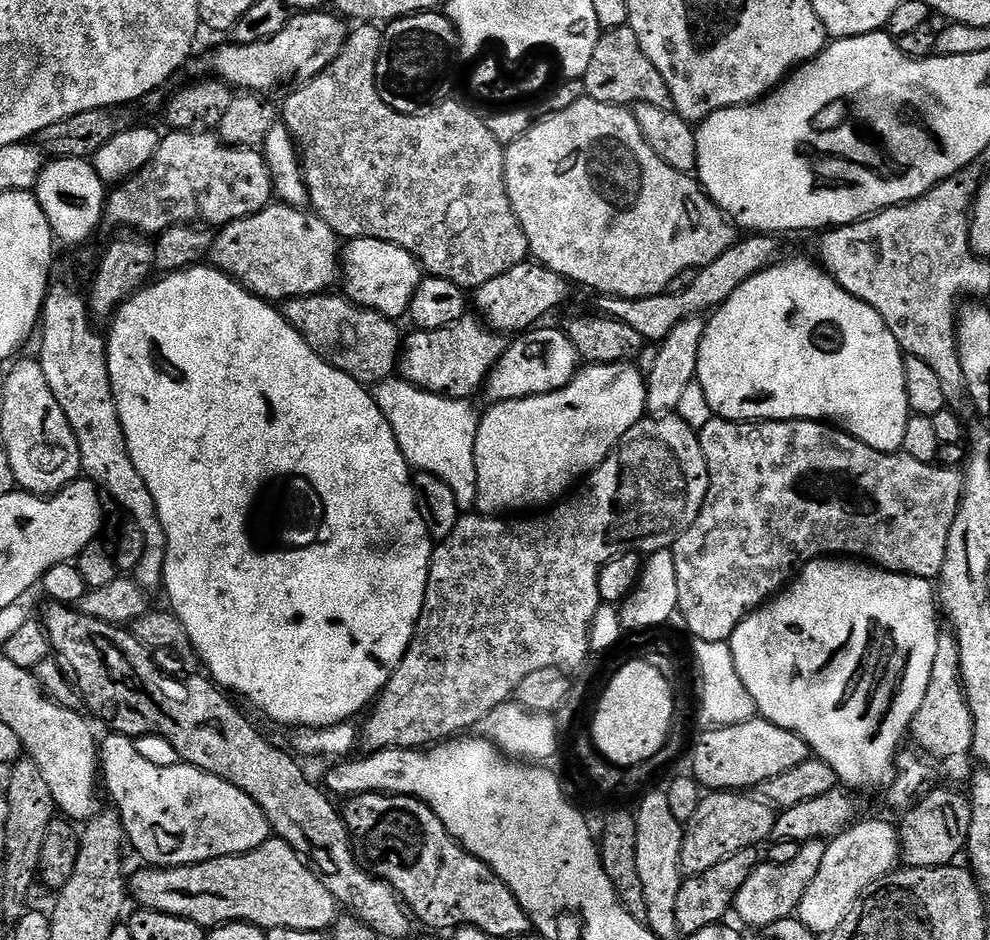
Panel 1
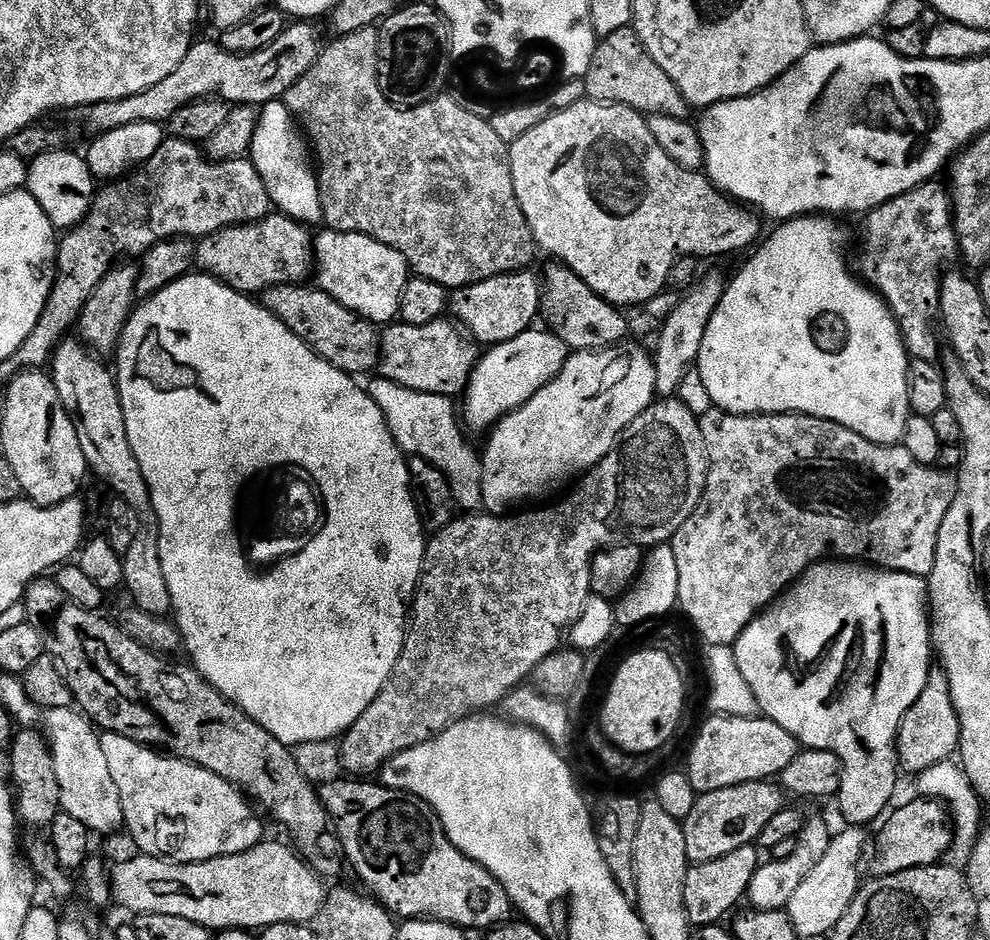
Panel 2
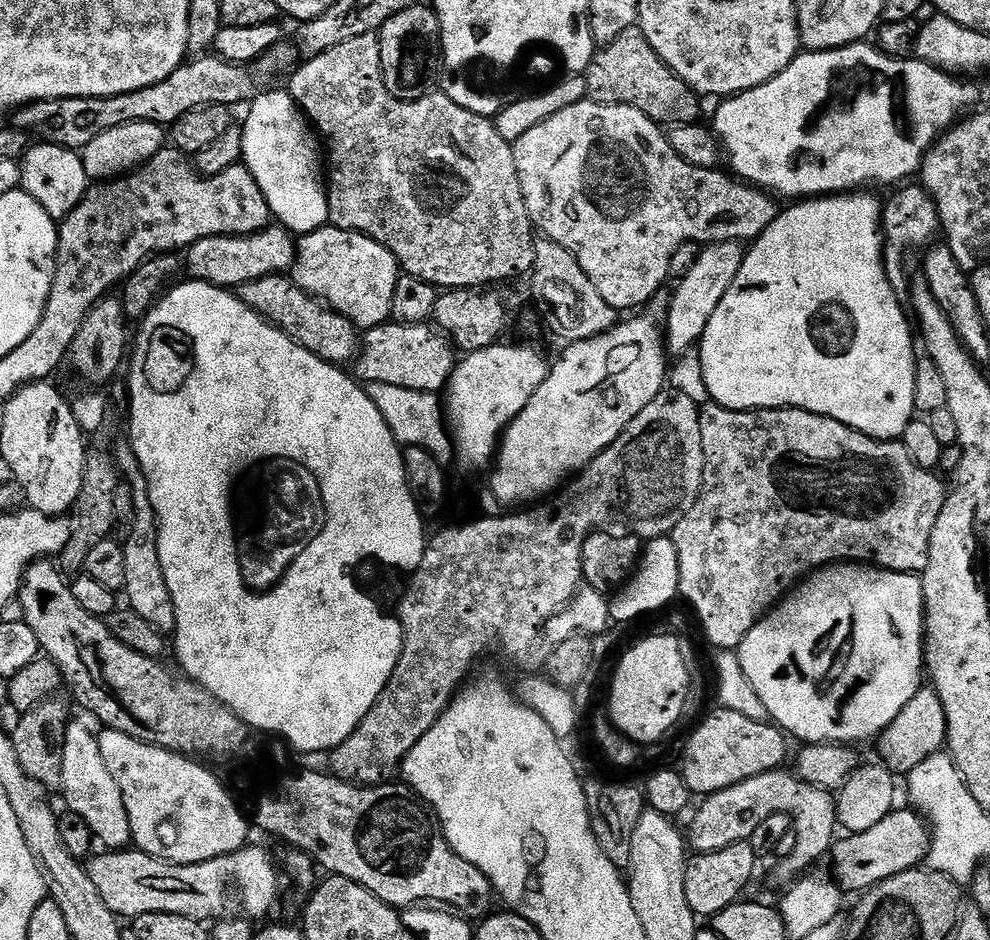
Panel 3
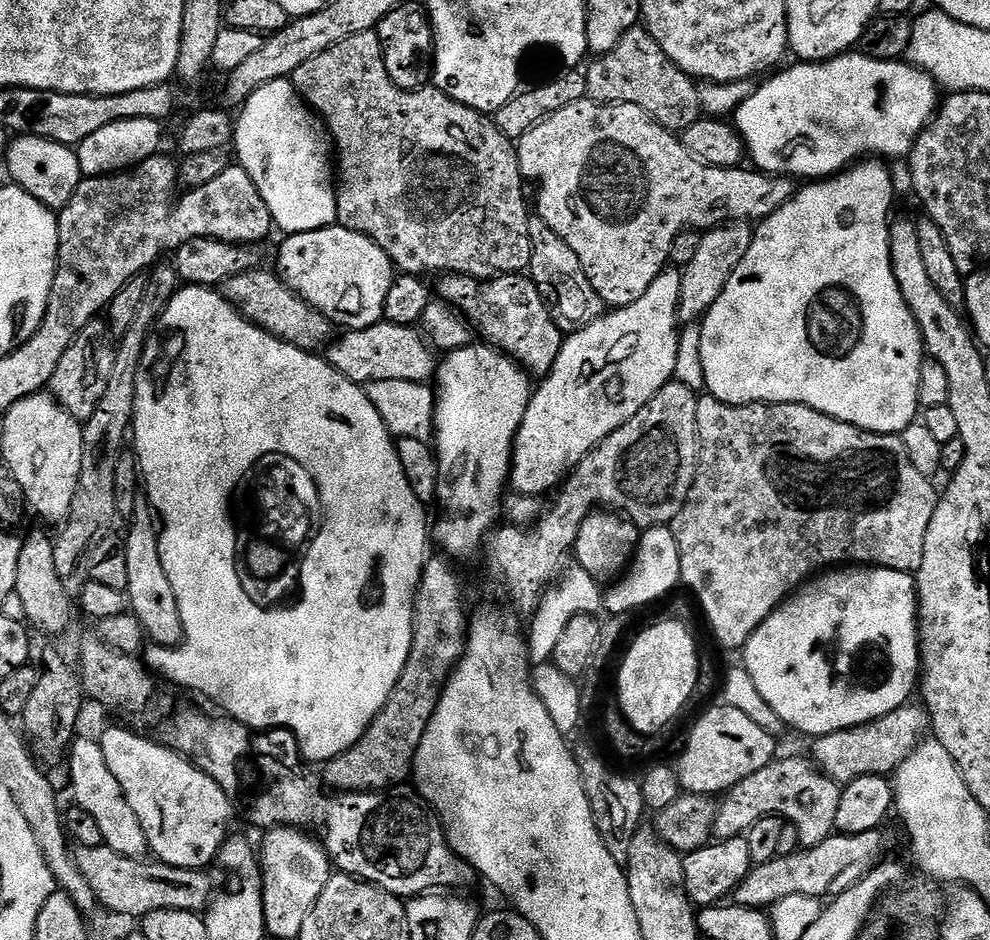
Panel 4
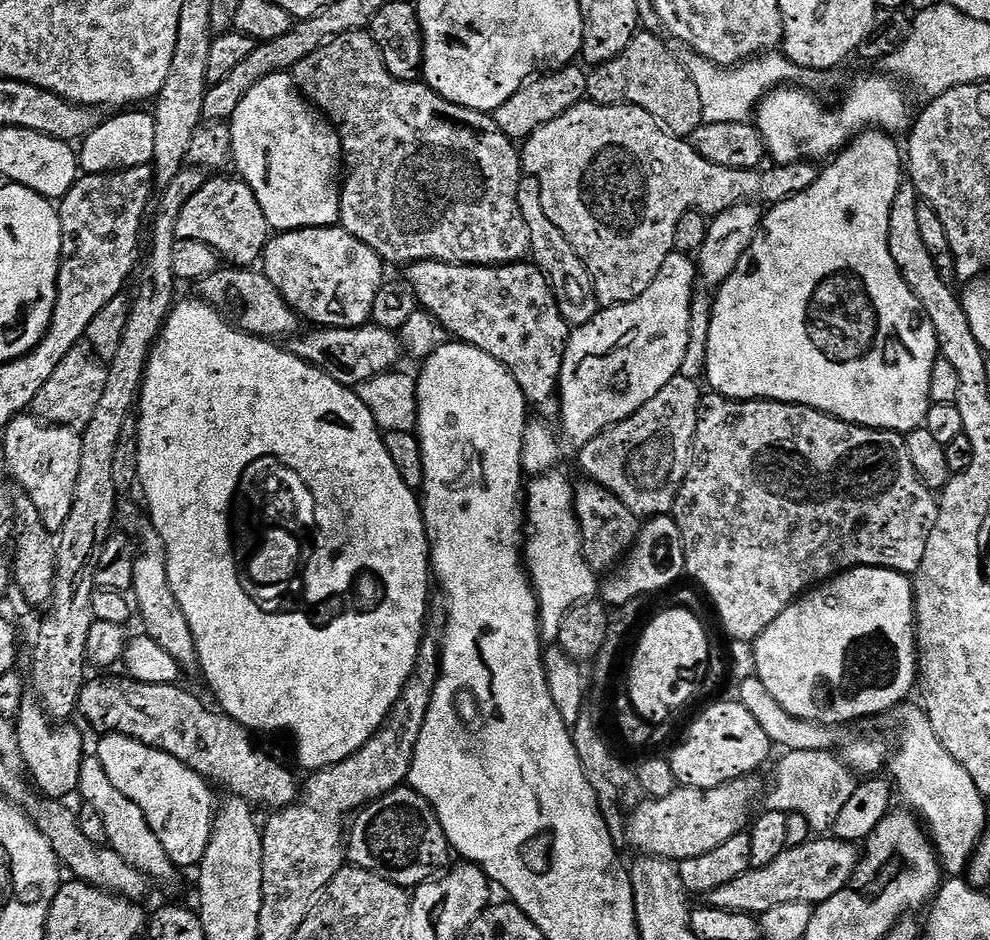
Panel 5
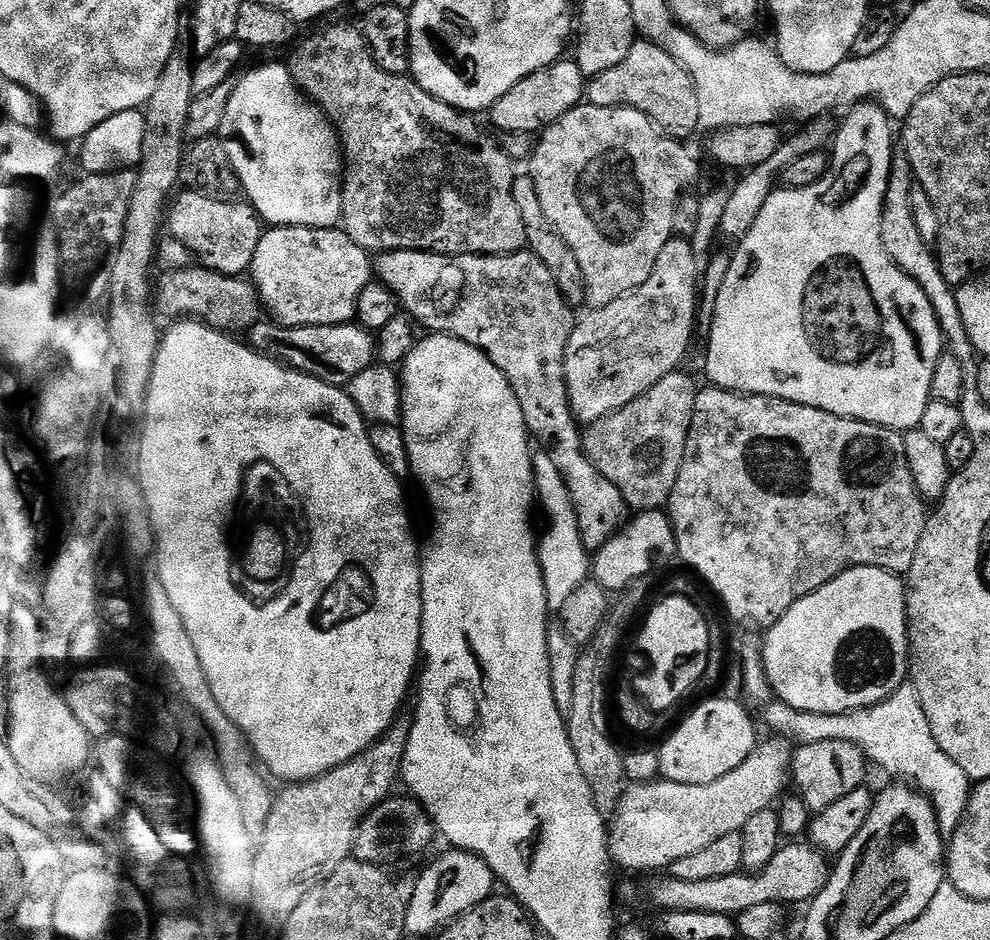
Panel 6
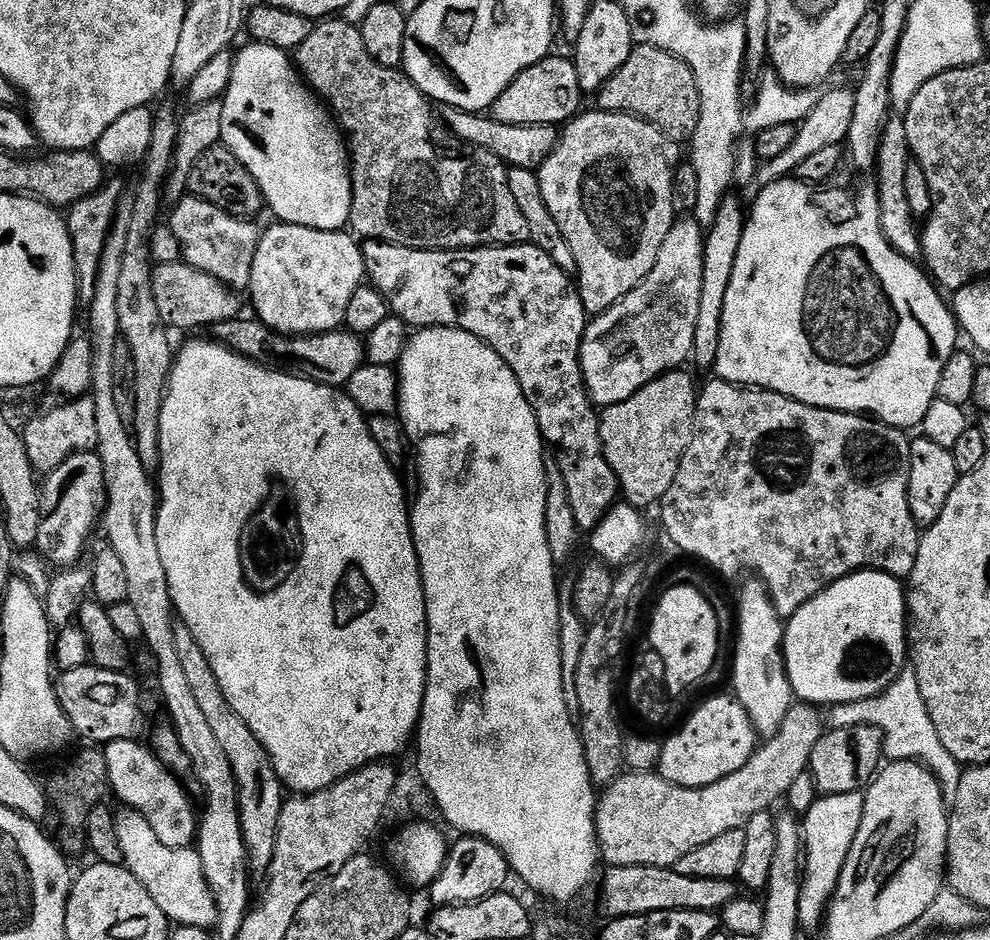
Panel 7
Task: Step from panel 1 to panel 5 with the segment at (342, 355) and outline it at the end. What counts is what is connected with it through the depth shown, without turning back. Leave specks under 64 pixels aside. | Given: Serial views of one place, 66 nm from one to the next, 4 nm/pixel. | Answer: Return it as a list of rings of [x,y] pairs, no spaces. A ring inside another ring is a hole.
[[[235,266],[221,267],[220,271],[210,274],[205,280],[199,281],[199,295],[207,303],[222,310],[222,315],[228,323],[248,332],[251,336],[259,336],[265,340],[275,341],[276,336],[291,338],[301,331],[302,320],[296,315],[286,302],[278,294],[278,290],[262,270],[255,267],[238,268]]]

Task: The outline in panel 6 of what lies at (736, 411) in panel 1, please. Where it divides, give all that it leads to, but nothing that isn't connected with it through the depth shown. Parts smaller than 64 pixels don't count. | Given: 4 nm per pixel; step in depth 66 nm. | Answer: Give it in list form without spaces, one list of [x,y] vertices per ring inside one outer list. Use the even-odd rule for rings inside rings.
[[[856,102],[849,108],[852,109],[849,110],[848,117],[838,124],[840,166],[829,165],[823,178],[814,182],[814,186],[777,187],[770,194],[770,198],[766,198],[766,206],[762,206],[754,226],[750,226],[749,232],[735,245],[737,248],[736,252],[731,253],[732,261],[726,274],[726,282],[722,282],[722,290],[718,292],[712,329],[706,338],[708,357],[704,360],[704,368],[708,371],[707,383],[717,388],[725,388],[727,392],[743,392],[750,396],[777,396],[783,400],[793,400],[802,406],[826,410],[830,414],[849,416],[852,420],[870,422],[883,428],[894,428],[903,434],[920,427],[922,414],[926,414],[926,406],[932,399],[934,370],[941,356],[945,355],[946,345],[930,298],[926,298],[922,286],[918,286],[914,278],[905,274],[892,261],[890,254],[886,254],[886,246],[882,246],[882,206],[892,169],[894,121],[879,102]]]

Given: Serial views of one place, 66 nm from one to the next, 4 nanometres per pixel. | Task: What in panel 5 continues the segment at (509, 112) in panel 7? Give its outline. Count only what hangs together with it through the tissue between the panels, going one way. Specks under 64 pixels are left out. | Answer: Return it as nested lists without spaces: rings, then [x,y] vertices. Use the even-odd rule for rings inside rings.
[[[576,67],[545,71],[522,85],[514,94],[510,94],[510,98],[506,98],[506,102],[502,102],[502,106],[498,106],[494,113],[498,130],[502,130],[502,134],[506,134],[514,142],[523,142],[542,126],[546,126],[546,122],[554,122],[554,118],[566,114],[566,110],[574,105],[585,103],[588,95],[588,72],[583,67]]]

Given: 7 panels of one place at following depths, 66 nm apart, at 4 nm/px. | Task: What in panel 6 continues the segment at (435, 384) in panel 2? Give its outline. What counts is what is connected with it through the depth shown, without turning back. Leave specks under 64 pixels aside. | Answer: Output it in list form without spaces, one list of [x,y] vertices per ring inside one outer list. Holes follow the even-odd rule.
[[[261,322],[248,329],[246,340],[254,351],[263,356],[333,386],[348,385],[354,378],[358,378],[358,374],[373,367],[378,356],[377,337],[356,322],[330,326],[286,326]]]

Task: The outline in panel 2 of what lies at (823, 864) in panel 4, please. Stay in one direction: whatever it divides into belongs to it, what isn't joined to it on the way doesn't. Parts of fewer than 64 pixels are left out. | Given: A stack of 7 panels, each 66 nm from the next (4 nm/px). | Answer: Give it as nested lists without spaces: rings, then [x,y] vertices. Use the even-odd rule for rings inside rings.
[[[915,799],[909,804],[902,805],[896,813],[893,811],[883,821],[884,829],[881,830],[880,837],[874,840],[876,861],[873,862],[872,868],[876,876],[889,876],[898,874],[902,870],[914,870],[939,864],[951,853],[954,829],[947,807],[939,800]]]

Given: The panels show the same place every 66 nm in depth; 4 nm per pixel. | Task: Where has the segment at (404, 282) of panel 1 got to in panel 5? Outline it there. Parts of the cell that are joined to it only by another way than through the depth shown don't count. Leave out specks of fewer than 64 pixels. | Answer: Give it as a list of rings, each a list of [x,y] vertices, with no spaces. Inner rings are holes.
[[[296,228],[292,232],[273,235],[264,247],[262,271],[278,290],[282,298],[295,310],[296,315],[305,321],[325,328],[361,328],[372,319],[374,297],[386,283],[385,261],[370,246],[366,246],[345,228]]]

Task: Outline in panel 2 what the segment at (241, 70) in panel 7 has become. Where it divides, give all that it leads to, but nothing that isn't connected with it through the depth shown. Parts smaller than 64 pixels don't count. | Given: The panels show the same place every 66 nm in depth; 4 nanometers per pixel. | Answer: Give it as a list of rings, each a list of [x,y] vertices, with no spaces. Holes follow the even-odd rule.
[[[283,100],[263,105],[259,109],[259,114],[258,130],[254,130],[250,159],[270,194],[275,211],[300,224],[319,225],[324,219],[320,178],[310,159],[309,145],[297,121]]]

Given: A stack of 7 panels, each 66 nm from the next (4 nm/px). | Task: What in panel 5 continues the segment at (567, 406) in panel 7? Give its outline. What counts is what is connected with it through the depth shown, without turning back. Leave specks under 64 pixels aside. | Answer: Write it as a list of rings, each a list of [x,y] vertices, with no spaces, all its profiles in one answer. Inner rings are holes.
[[[419,260],[417,264],[407,265],[406,272],[408,272],[406,282],[414,290],[417,305],[423,311],[430,313],[447,330],[449,337],[455,338],[459,343],[474,346],[478,350],[490,354],[490,358],[502,362],[502,366],[506,366],[510,370],[510,374],[514,374],[518,386],[522,390],[522,394],[535,411],[537,408],[542,415],[552,417],[555,417],[559,413],[560,401],[558,393],[560,391],[560,375],[562,374],[564,351],[568,345],[570,325],[562,318],[562,314],[558,310],[558,302],[546,282],[546,278],[540,273],[540,269],[535,264],[531,262],[521,262],[519,264],[447,264],[446,262],[438,262],[437,260]],[[587,478],[575,485],[575,511],[580,523],[582,554],[597,574],[607,574],[627,556],[638,538],[641,521],[633,514],[626,502],[614,498],[610,490]]]

